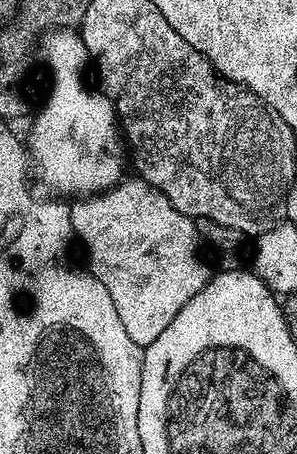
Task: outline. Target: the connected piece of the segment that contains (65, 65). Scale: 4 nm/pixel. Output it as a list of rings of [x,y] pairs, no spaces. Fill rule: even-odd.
[[[58,28],[43,33],[38,44],[38,56],[39,59],[40,56],[44,59],[44,64],[48,67],[48,76],[52,81],[48,84],[48,97],[45,98],[44,105],[35,109],[30,131],[27,133],[29,136],[26,136],[31,175],[37,185],[40,183],[42,187],[49,188],[52,191],[49,193],[60,198],[97,196],[98,193],[120,183],[126,176],[126,144],[122,139],[122,129],[116,119],[114,106],[103,91],[88,92],[84,71],[89,71],[90,61],[79,31]]]

